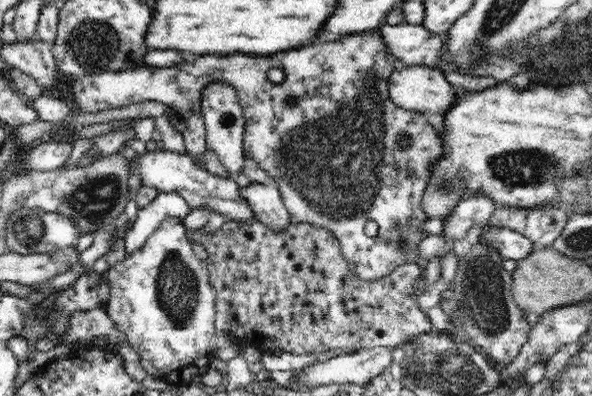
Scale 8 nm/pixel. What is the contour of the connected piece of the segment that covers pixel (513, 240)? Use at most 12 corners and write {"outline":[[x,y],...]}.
{"outline":[[482,227],[478,241],[506,260],[527,259],[537,247],[505,227]]}

